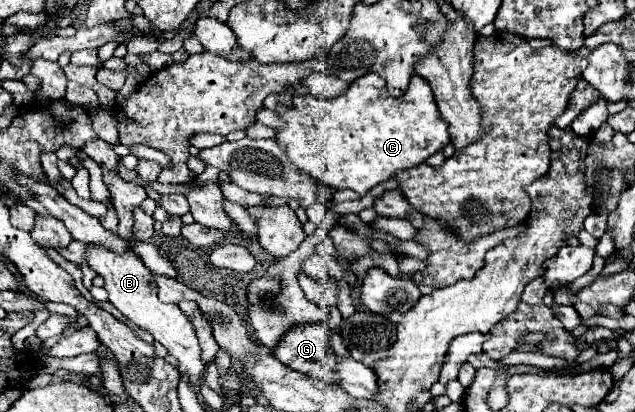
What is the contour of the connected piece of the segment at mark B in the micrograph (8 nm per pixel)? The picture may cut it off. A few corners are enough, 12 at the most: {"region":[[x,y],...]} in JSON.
{"region":[[134,252],[86,258],[108,300],[178,360],[200,394],[206,362],[190,318],[164,304]]}

